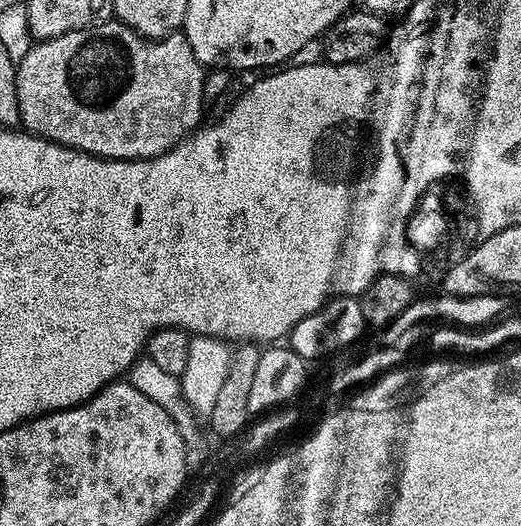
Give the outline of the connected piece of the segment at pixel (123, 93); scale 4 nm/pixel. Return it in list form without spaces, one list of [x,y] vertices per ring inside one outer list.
[[[115,20],[99,22],[87,30],[37,41],[29,45],[26,56],[16,63],[16,91],[23,129],[71,150],[93,154],[95,158],[157,158],[201,125],[200,113],[206,110],[205,67],[194,56],[182,32],[153,40],[135,34],[129,26]]]

